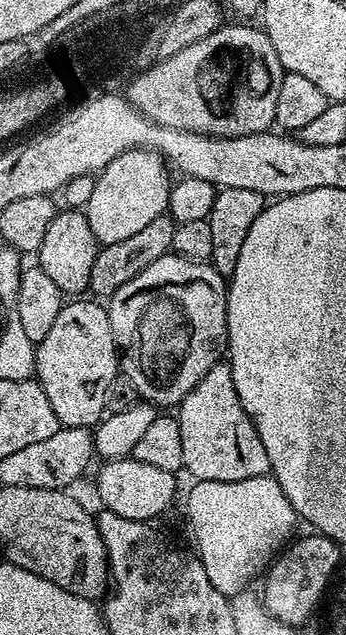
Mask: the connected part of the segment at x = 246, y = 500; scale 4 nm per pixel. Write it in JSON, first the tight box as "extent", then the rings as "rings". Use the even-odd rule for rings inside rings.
{"extent":[186,474,299,597],"rings":[[[271,474],[248,477],[248,481],[199,479],[193,485],[186,495],[186,519],[194,534],[198,560],[204,565],[204,573],[208,573],[208,581],[220,593],[228,597],[243,594],[249,588],[246,586],[258,574],[259,578],[267,564],[287,546],[299,517]]]}

